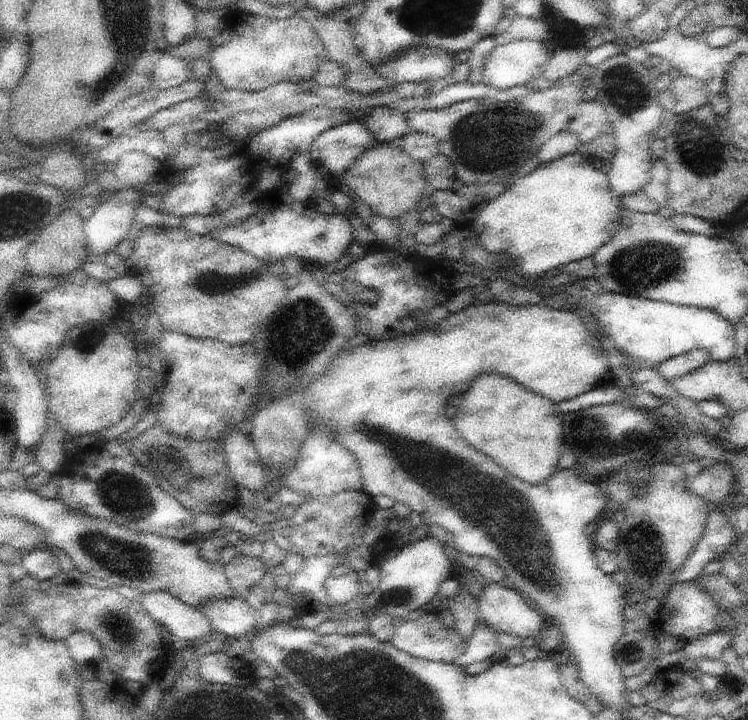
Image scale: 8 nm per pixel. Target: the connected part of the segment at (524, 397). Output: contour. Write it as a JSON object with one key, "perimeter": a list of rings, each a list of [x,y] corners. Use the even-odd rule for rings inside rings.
{"perimeter":[[[498,372],[476,376],[463,395],[464,401],[453,420],[458,432],[474,448],[496,460],[510,474],[533,485],[544,484],[556,474],[564,434],[562,413],[555,402]]]}

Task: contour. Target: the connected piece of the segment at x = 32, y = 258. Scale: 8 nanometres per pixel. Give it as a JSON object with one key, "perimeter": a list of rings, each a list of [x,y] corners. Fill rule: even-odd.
{"perimeter":[[[63,208],[60,216],[46,226],[40,236],[37,236],[36,240],[30,244],[27,252],[29,274],[50,280],[58,278],[63,281],[82,268],[86,262],[90,262],[84,221],[79,208]]]}

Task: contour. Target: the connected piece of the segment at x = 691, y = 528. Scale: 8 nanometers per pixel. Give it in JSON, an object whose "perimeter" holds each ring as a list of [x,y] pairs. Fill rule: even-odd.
{"perimeter":[[[668,466],[654,480],[649,480],[648,494],[634,496],[634,484],[628,480],[626,469],[611,474],[604,483],[610,498],[622,504],[626,518],[619,524],[616,558],[619,569],[626,574],[632,590],[644,592],[659,602],[666,600],[670,588],[674,586],[674,574],[684,566],[706,528],[710,514],[710,502],[685,486],[685,472],[682,466]]]}

